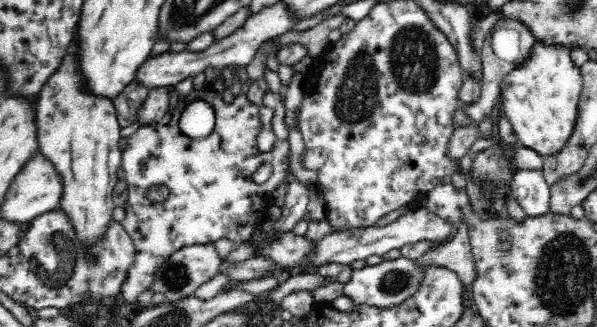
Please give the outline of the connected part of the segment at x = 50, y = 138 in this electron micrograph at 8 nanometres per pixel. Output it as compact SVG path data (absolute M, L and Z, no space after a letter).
M79 22L74 27L72 41L65 48L60 64L56 71L44 81L44 85L36 94L35 110L38 123L38 153L44 154L54 168L63 187L59 208L68 212L72 217L72 224L76 225L76 232L80 240L94 241L105 231L106 224L113 219L115 206L112 201L112 191L119 181L116 171L121 168L121 152L118 146L120 141L121 125L112 97L96 95L87 83L87 76L83 75L82 68L82 38L80 38Z

